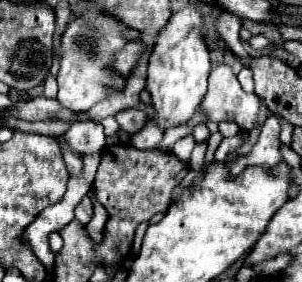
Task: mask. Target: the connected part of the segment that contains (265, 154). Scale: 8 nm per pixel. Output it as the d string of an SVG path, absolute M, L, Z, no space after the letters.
M272 116L272 132L262 132L260 142L252 148L252 152L230 164L230 176L238 176L246 166L262 164L278 164L282 160L280 154L276 154L276 136L280 134L280 124Z

